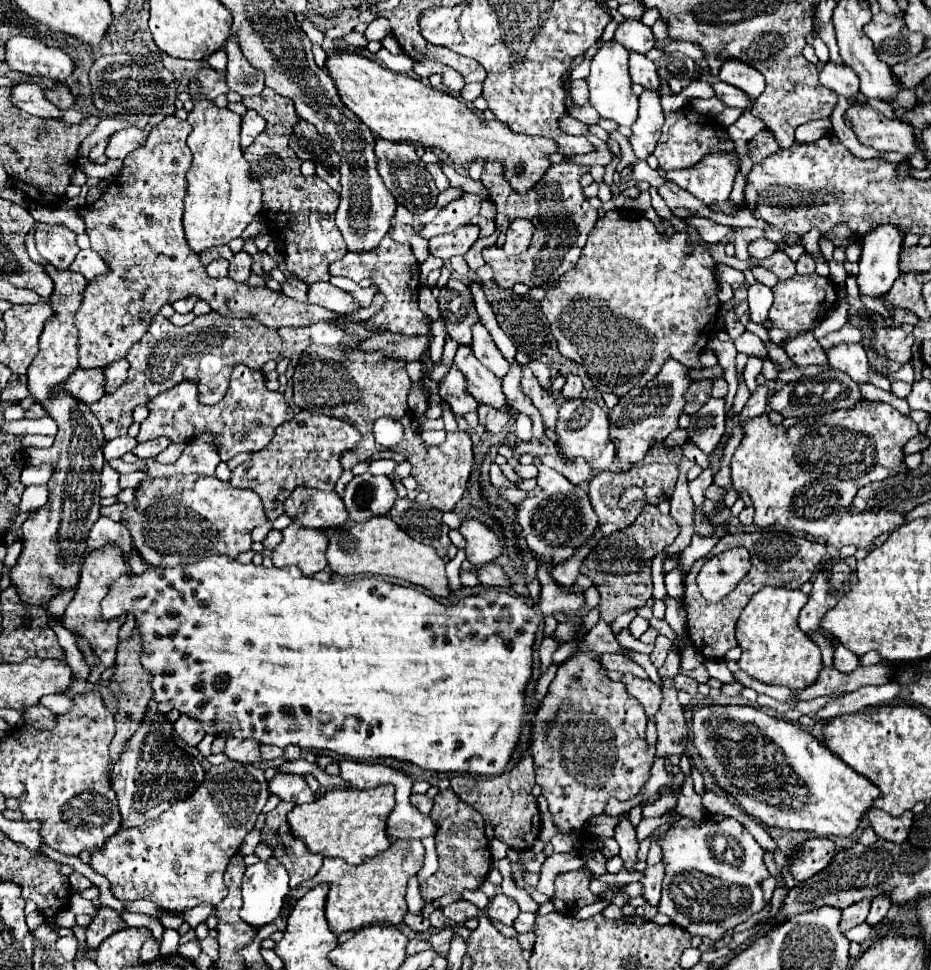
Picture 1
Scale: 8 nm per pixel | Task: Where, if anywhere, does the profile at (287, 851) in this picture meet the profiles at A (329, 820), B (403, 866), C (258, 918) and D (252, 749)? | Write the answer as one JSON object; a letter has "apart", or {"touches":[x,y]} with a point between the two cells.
{"A":{"touches":[300,837]},"B":{"touches":[311,878]},"C":{"touches":[285,869]},"D":"apart"}

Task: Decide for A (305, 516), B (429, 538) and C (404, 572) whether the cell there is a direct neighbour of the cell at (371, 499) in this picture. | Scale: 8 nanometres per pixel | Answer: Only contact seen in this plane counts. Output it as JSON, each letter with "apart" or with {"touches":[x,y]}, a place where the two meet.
{"A":{"touches":[345,507]},"B":{"touches":[392,505]},"C":{"touches":[368,519]}}

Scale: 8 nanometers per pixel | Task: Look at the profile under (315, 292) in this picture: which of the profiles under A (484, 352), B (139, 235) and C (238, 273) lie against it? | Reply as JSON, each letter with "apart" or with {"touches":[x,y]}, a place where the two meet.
{"A":"apart","B":{"touches":[326,308]},"C":"apart"}

